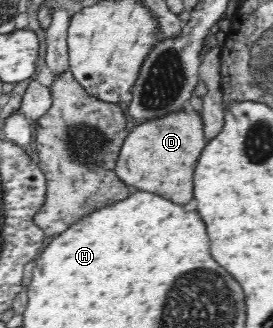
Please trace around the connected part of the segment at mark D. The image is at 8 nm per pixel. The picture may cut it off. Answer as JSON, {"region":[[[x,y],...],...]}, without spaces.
{"region":[[[190,108],[163,119],[147,121],[135,126],[125,138],[116,163],[116,175],[132,191],[159,194],[175,201],[175,205],[189,203],[193,199],[193,179],[189,177],[197,165],[197,155],[201,155],[207,143],[202,117]]]}

